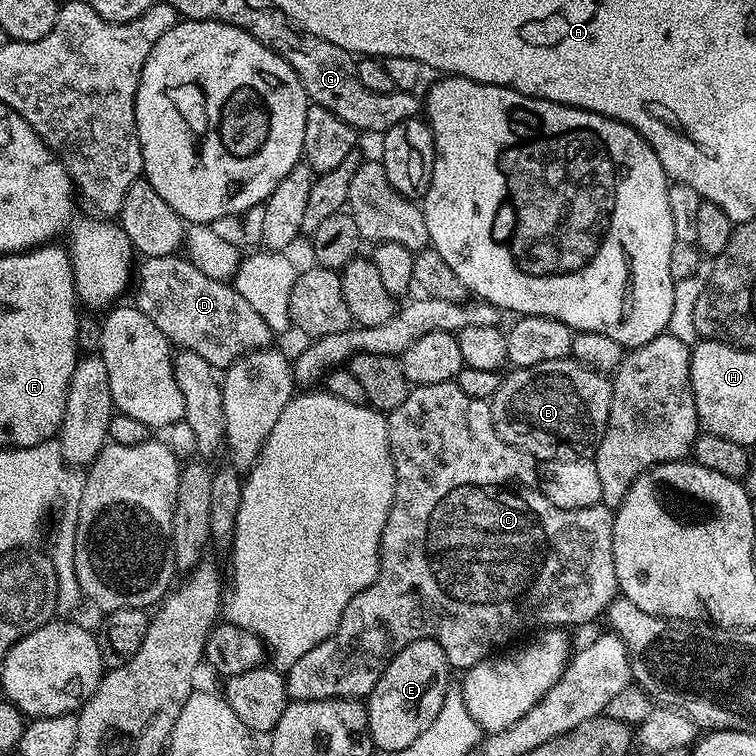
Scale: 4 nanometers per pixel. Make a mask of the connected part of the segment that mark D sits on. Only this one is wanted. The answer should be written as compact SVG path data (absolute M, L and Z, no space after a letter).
M183 255L143 257L134 272L134 292L135 288L134 307L166 334L169 344L194 350L218 370L227 368L245 352L273 343L270 326L231 283L208 278Z

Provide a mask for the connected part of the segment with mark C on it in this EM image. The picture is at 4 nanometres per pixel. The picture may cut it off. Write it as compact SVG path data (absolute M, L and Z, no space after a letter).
M454 382L418 384L409 391L402 406L387 413L386 419L390 454L396 471L396 498L392 501L392 509L386 518L386 526L380 539L380 573L372 577L372 584L366 586L366 590L350 598L350 606L346 606L336 633L318 646L314 646L314 650L306 650L306 654L302 654L302 658L298 658L298 662L294 662L294 666L287 669L288 695L292 700L366 698L374 690L378 678L382 678L386 666L396 657L398 650L402 650L410 642L419 640L438 642L453 669L467 670L478 662L487 660L497 650L503 649L507 645L504 643L514 639L519 632L531 633L533 630L568 626L564 624L588 624L599 616L601 619L602 613L605 613L613 600L617 599L613 509L608 508L603 502L578 510L562 510L562 506L554 506L554 502L550 502L550 498L542 494L540 483L536 480L537 461L521 448L516 448L503 440L498 430L494 430L492 406L489 401L470 398L470 394L464 393Z

